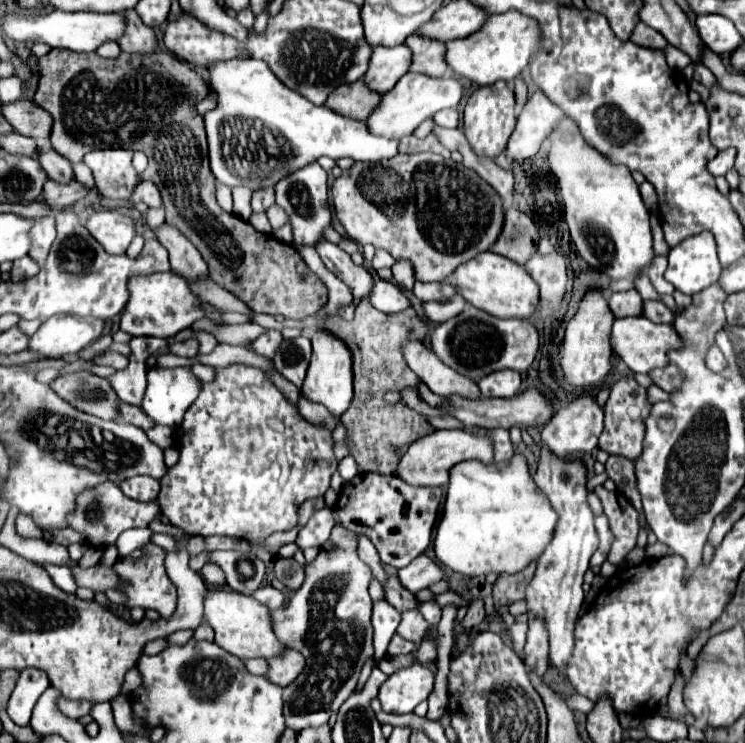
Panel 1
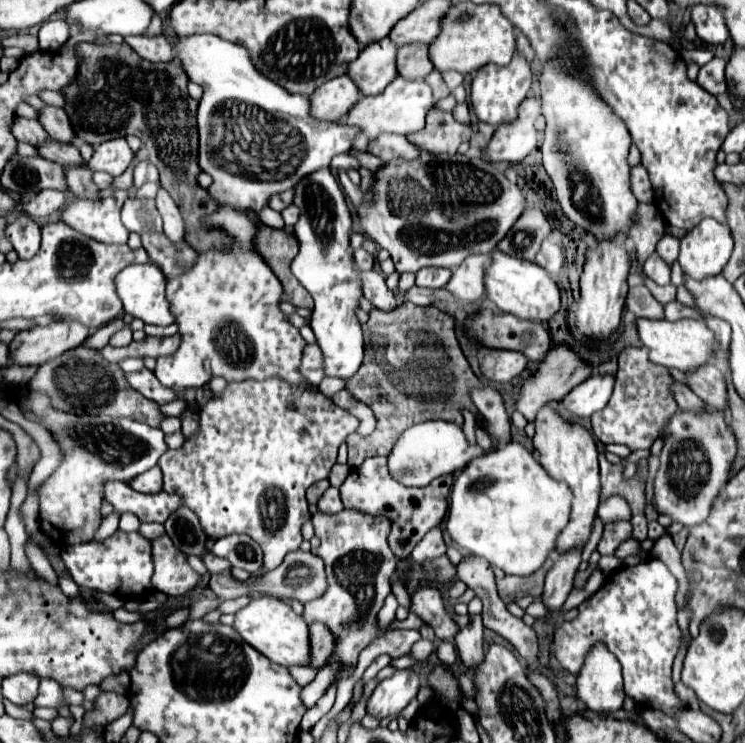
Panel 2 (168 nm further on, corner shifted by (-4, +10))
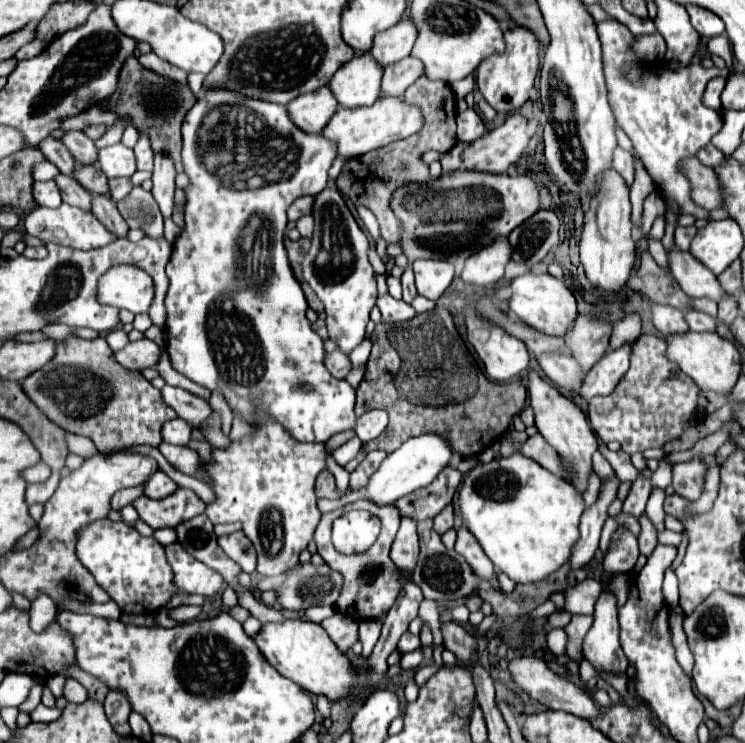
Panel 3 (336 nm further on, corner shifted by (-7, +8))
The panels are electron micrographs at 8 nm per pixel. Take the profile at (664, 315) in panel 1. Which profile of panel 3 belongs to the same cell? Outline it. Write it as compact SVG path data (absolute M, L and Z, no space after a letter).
M702 311L686 313L686 321L690 325L690 331L716 331L714 319Z

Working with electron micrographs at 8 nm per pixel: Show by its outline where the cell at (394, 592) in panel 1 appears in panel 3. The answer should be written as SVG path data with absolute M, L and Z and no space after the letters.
M454 621L442 625L442 635L444 635L446 649L452 651L464 663L470 663L480 651L478 639L474 635L470 635L462 625L458 625Z

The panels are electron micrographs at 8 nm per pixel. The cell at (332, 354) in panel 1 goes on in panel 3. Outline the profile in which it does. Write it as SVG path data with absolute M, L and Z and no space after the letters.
M326 187L314 201L314 237L312 249L304 257L302 271L304 279L316 291L318 299L326 307L326 325L330 339L340 347L342 353L350 355L354 347L366 337L366 323L370 321L370 309L376 303L376 277L368 261L368 237L358 227L350 209L346 207L336 187Z

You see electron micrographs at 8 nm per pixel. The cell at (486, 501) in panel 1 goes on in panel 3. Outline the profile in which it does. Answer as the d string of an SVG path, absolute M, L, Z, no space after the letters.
M514 453L500 461L476 465L470 473L466 473L460 489L460 509L464 523L474 533L496 569L506 573L514 583L536 583L558 571L570 559L572 547L576 545L576 539L580 539L578 525L586 507L582 493L576 491L572 483L546 471L536 461Z

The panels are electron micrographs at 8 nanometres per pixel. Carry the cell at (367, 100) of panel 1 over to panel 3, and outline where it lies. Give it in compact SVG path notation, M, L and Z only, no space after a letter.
M320 87L308 95L298 95L288 103L288 117L302 131L320 133L330 117L338 111L338 101L334 99L330 87Z

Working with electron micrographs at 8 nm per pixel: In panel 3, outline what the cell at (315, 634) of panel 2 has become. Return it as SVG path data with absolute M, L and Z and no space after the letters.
M340 611L330 619L324 619L320 625L342 653L346 653L358 641L358 621L348 619L348 615L340 615Z

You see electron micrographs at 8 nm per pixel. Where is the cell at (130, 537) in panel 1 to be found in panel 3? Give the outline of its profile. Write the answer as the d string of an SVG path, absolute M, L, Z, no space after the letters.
M170 527L168 529L158 529L158 531L154 531L154 539L160 541L164 547L172 545L176 541L176 531L170 529Z

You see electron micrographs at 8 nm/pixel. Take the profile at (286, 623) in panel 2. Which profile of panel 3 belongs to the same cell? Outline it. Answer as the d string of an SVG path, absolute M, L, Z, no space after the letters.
M290 619L284 623L266 623L262 631L254 637L260 653L268 659L268 663L282 673L284 677L292 679L298 687L314 695L324 695L328 701L338 703L350 697L356 679L356 667L352 661L332 645L328 633L318 625L302 619Z

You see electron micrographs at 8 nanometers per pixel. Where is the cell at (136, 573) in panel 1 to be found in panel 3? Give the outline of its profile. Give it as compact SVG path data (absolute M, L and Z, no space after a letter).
M180 543L168 545L166 557L174 569L174 583L180 591L212 597L222 589L222 575L218 571L212 571L198 559L192 559L192 555L188 555L188 551L180 547Z

